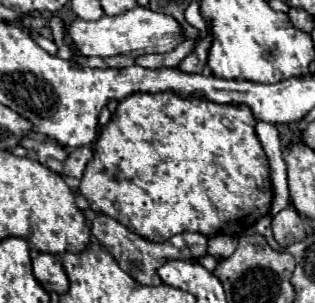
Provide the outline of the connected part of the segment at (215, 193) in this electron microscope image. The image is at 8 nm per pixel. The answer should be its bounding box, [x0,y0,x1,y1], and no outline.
[80,92,272,242]

